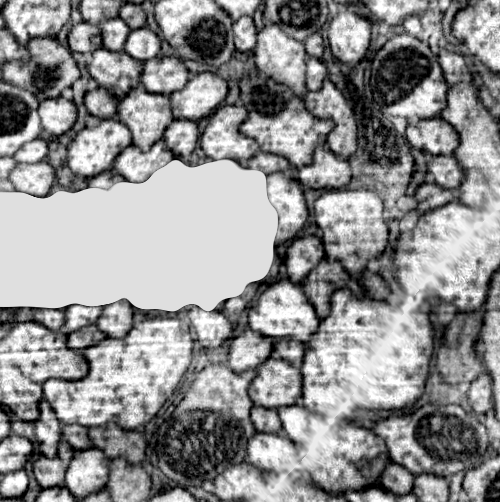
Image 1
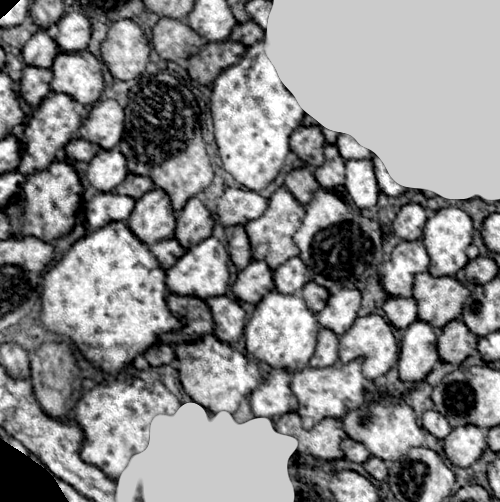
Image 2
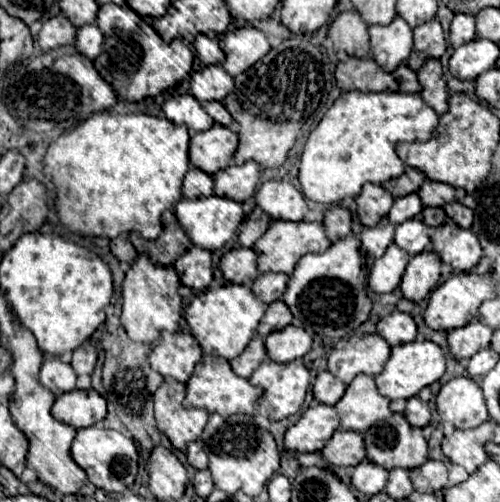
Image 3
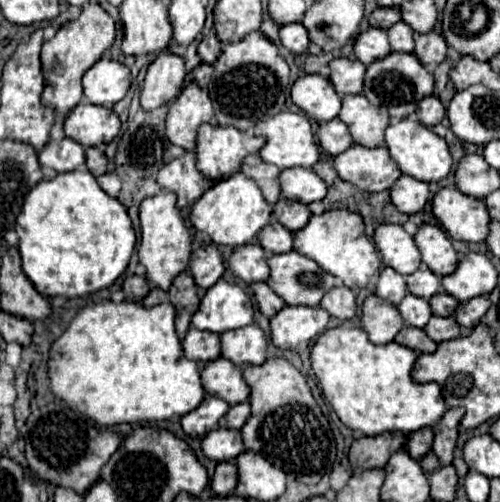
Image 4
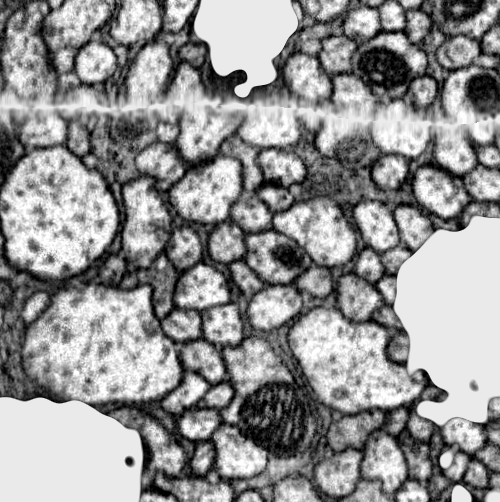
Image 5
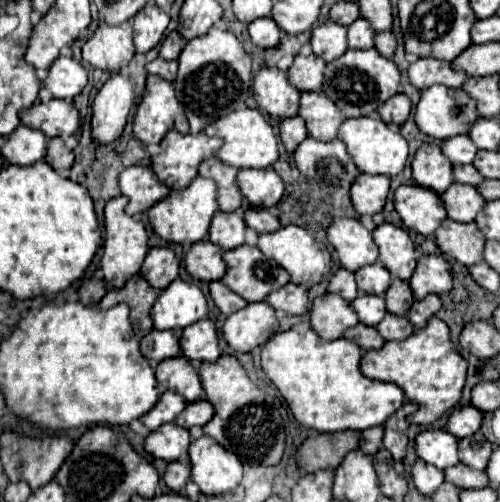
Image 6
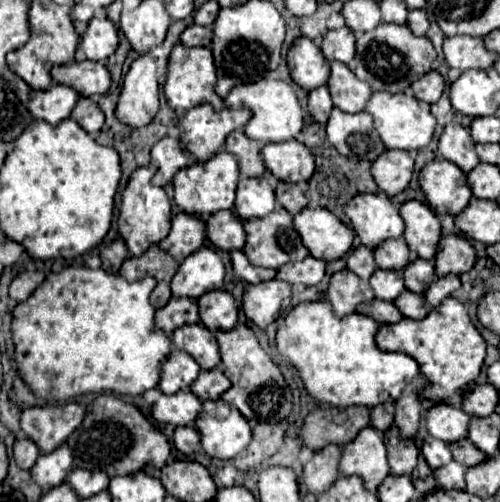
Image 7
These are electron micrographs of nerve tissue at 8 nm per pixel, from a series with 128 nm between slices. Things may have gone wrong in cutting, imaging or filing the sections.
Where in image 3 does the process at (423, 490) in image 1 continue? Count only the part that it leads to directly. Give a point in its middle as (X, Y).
(57, 31)

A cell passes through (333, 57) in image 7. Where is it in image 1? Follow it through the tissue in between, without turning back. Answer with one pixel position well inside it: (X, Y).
(161, 75)

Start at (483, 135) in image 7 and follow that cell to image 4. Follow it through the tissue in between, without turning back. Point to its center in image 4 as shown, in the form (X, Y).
(499, 155)

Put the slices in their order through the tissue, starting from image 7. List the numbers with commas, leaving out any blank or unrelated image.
7, 6, 5, 4, 3, 2, 1

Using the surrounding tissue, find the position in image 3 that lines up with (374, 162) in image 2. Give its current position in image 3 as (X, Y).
(417, 260)

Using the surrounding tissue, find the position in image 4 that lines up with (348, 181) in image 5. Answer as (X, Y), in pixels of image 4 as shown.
(363, 202)

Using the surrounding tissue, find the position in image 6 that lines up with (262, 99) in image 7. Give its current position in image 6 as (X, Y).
(227, 130)

